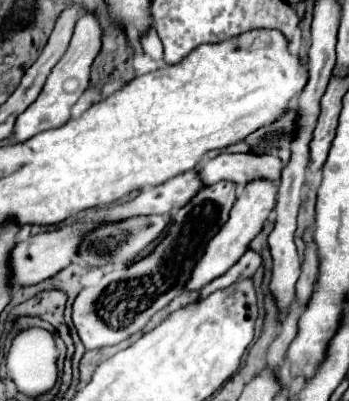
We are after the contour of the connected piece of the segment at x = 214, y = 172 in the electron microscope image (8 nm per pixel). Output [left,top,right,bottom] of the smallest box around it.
[198,153,282,187]

